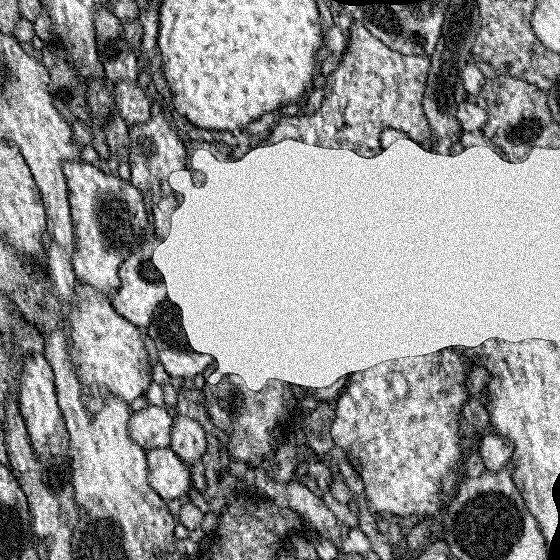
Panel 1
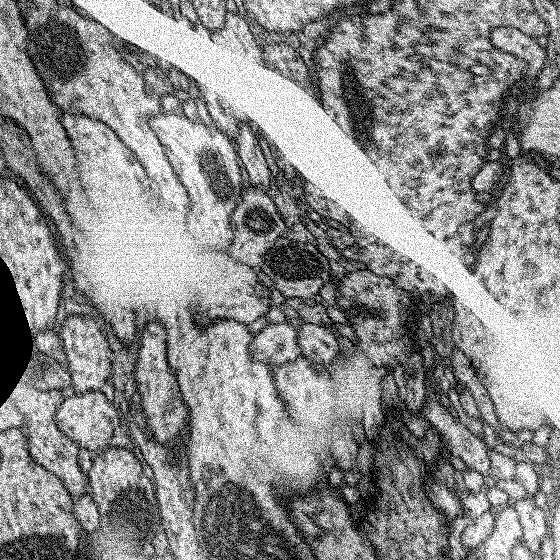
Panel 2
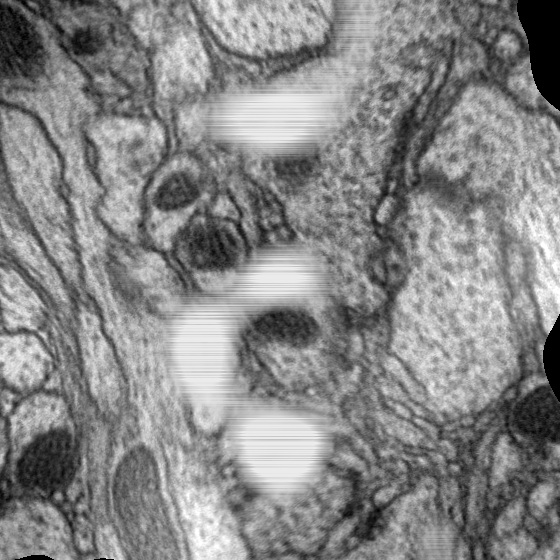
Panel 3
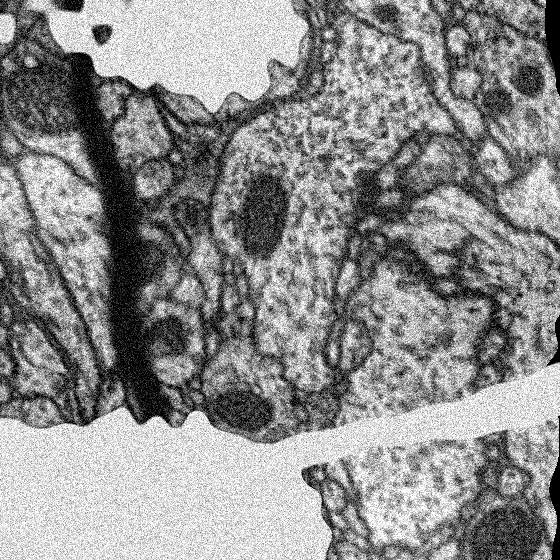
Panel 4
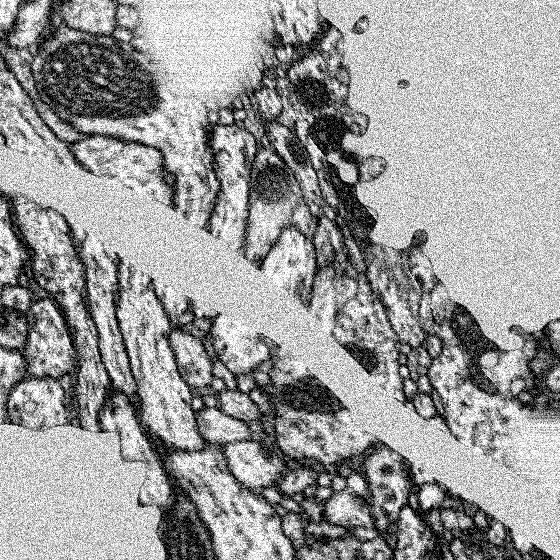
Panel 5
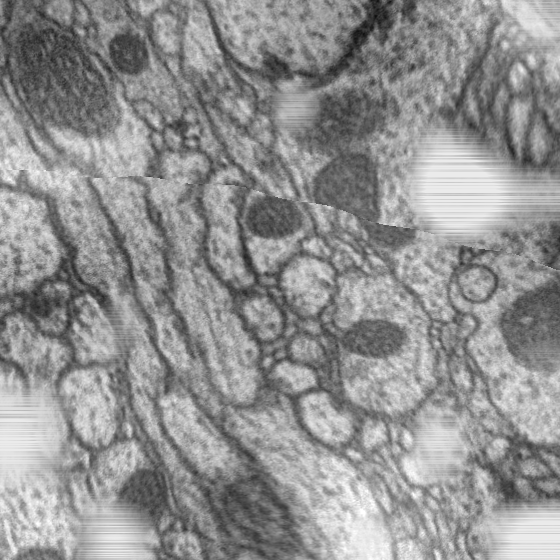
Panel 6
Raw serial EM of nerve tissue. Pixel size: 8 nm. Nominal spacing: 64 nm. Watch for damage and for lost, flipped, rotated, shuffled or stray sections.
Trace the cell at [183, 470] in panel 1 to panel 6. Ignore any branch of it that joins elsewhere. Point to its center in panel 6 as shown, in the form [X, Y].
[329, 423]

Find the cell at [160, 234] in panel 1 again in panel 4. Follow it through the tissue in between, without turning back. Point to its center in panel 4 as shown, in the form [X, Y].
[155, 177]

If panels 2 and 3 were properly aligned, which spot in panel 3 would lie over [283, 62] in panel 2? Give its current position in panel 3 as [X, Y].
[237, 83]

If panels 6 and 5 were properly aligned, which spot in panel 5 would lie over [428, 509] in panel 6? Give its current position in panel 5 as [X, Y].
[349, 548]

